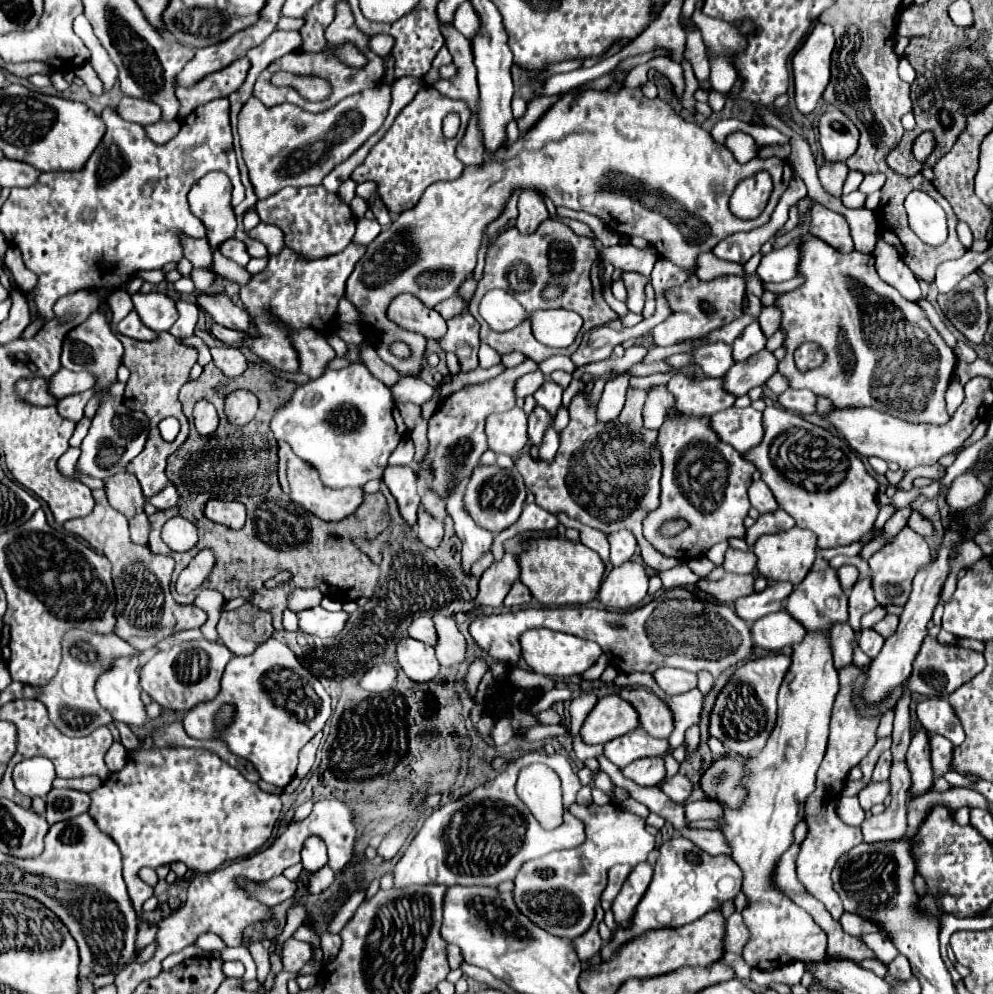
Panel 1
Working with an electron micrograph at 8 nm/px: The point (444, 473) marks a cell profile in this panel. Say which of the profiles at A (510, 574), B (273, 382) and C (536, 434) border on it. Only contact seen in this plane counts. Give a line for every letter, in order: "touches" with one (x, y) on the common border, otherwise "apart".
A: apart
B: apart
C: apart

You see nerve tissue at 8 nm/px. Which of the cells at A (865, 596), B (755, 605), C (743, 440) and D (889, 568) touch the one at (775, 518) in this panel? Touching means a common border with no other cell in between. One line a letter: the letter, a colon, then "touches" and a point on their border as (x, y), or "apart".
A: apart
B: apart
C: apart
D: apart

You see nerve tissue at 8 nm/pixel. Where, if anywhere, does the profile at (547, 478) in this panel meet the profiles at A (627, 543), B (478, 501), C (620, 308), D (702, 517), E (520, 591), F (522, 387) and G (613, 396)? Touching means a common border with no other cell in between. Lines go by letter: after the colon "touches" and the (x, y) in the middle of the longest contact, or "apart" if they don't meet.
A: touches (630, 531)
B: touches (522, 478)
C: apart
D: touches (657, 506)
E: apart
F: apart
G: touches (622, 408)

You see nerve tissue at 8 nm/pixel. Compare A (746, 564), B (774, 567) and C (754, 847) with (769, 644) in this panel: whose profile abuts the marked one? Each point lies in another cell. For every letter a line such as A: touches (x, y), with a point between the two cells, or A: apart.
A: apart
B: apart
C: touches (800, 623)

